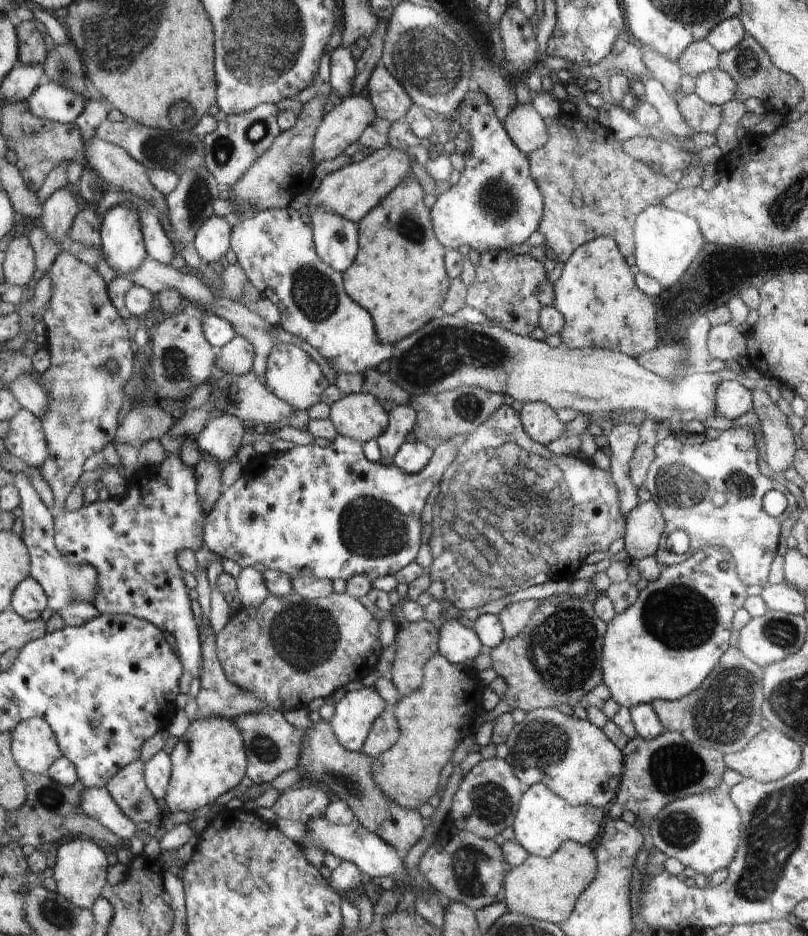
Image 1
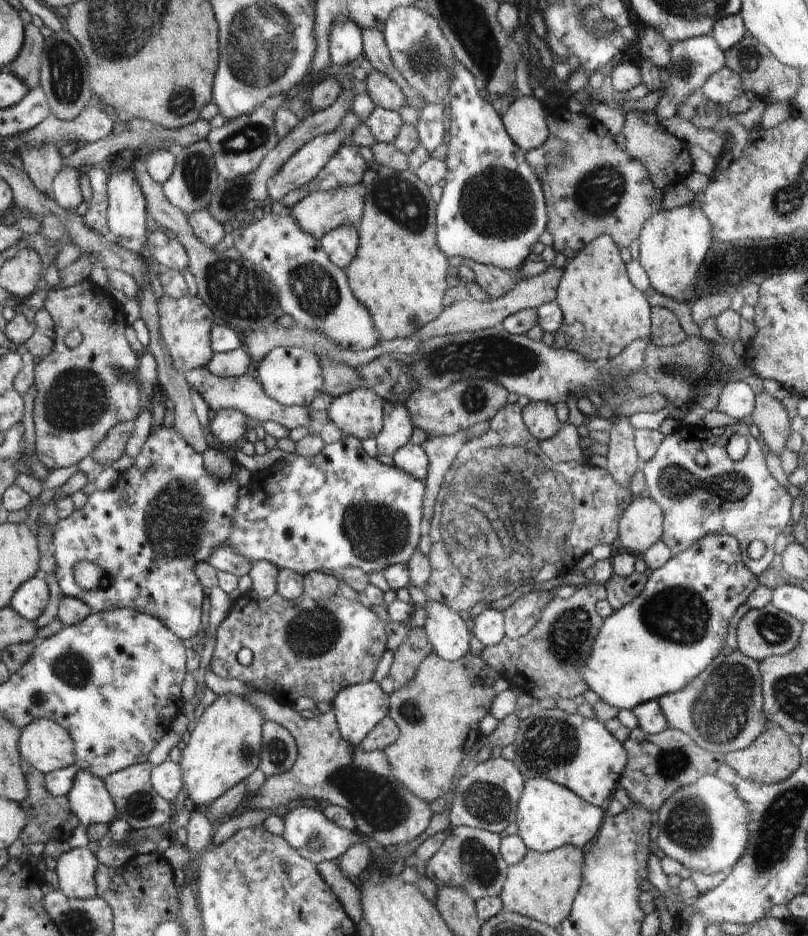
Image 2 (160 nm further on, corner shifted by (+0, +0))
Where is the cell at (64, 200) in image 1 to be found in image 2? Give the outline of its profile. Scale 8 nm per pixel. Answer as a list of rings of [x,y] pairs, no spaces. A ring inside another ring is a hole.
[[[63,166],[55,174],[53,180],[54,200],[64,210],[74,211],[83,201],[79,183],[81,173],[80,168]]]

